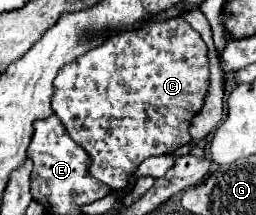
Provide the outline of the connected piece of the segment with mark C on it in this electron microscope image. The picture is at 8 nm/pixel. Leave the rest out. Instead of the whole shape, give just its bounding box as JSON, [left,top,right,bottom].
[52,16,210,190]

